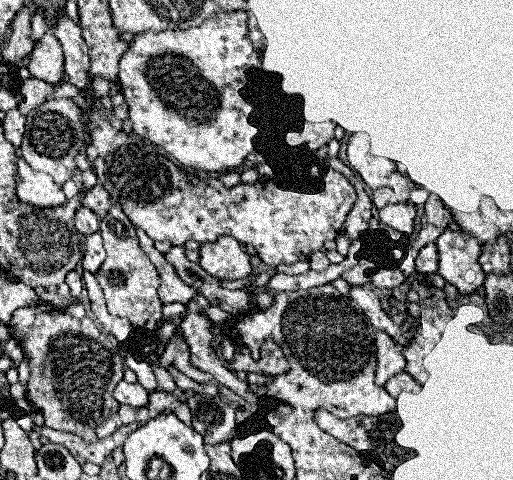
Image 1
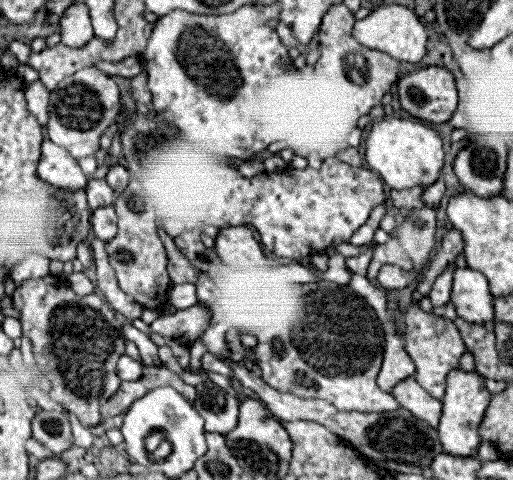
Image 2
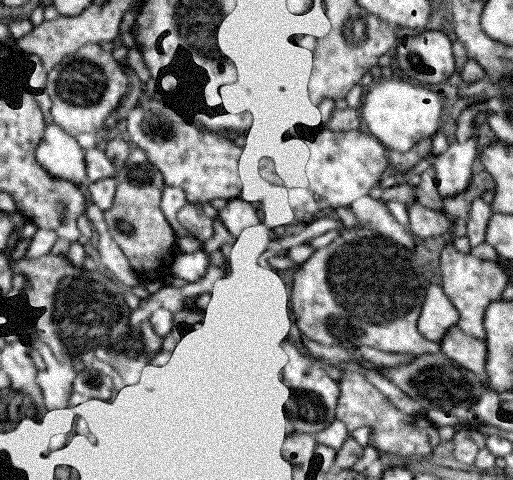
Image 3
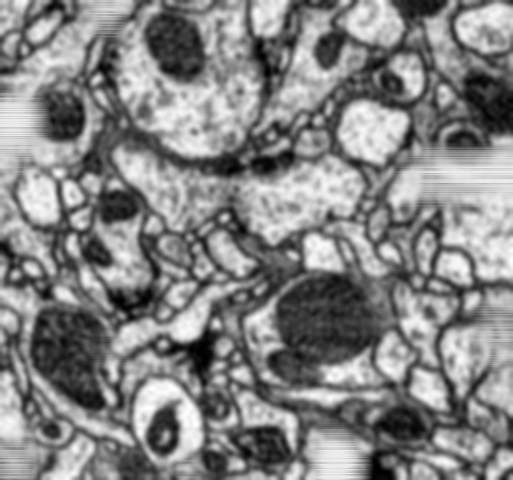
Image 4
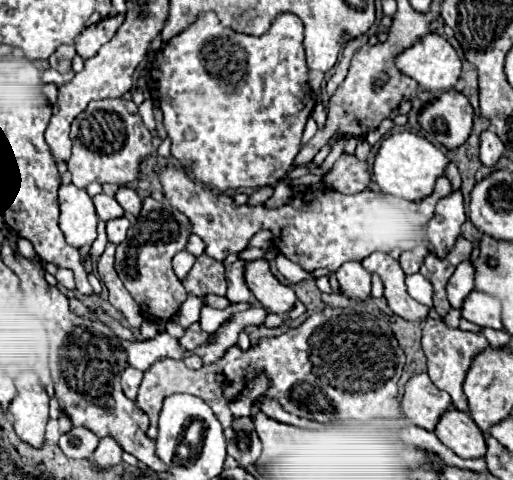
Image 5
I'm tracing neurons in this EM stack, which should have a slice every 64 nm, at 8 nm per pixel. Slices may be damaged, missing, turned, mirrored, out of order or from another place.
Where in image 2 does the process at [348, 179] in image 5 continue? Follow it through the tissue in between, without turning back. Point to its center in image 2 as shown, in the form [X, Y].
[351, 156]

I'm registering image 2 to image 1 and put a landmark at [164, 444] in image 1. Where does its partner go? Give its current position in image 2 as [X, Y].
[163, 425]

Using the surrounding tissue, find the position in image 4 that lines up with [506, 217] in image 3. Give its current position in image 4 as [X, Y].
[456, 252]

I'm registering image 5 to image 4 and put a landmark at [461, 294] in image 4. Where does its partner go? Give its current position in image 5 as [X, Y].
[491, 339]

